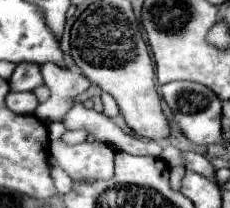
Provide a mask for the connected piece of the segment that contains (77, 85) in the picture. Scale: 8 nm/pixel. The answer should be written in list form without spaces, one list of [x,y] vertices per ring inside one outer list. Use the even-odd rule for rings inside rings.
[[[55,64],[41,66],[41,74],[51,90],[51,98],[43,102],[39,110],[35,110],[35,116],[41,120],[63,122],[63,116],[75,104],[75,96],[85,92],[91,86],[91,82],[77,70],[59,68]]]

